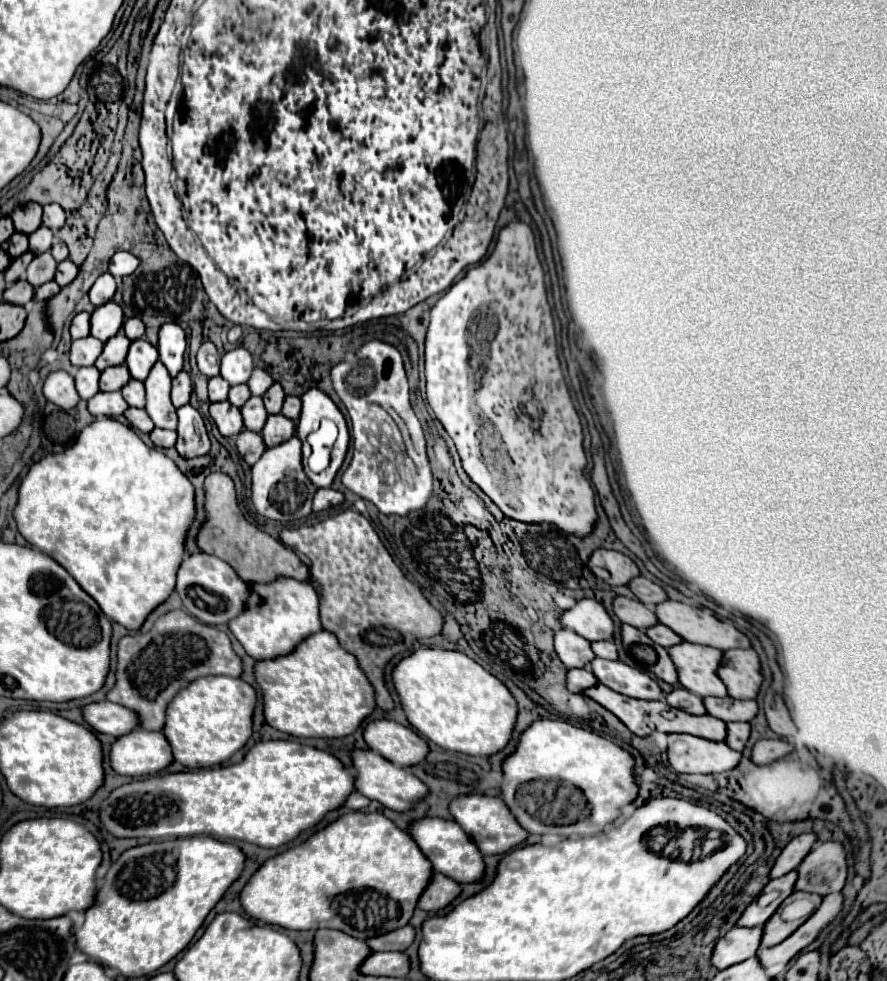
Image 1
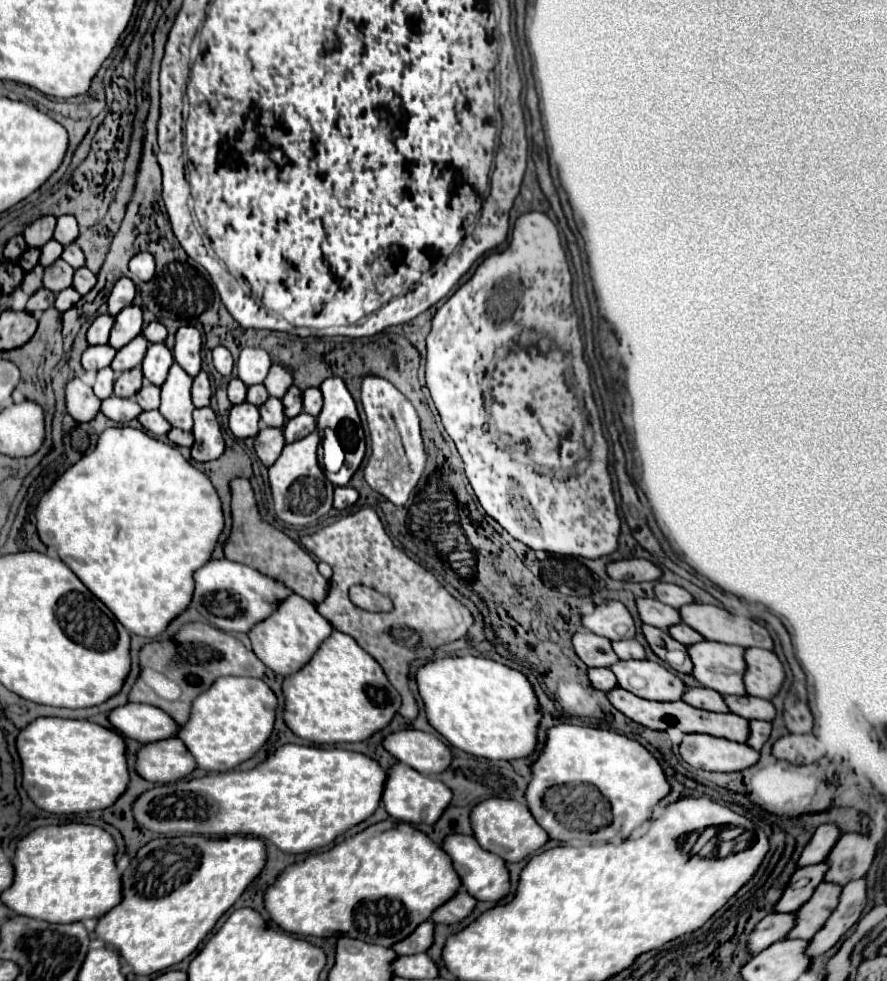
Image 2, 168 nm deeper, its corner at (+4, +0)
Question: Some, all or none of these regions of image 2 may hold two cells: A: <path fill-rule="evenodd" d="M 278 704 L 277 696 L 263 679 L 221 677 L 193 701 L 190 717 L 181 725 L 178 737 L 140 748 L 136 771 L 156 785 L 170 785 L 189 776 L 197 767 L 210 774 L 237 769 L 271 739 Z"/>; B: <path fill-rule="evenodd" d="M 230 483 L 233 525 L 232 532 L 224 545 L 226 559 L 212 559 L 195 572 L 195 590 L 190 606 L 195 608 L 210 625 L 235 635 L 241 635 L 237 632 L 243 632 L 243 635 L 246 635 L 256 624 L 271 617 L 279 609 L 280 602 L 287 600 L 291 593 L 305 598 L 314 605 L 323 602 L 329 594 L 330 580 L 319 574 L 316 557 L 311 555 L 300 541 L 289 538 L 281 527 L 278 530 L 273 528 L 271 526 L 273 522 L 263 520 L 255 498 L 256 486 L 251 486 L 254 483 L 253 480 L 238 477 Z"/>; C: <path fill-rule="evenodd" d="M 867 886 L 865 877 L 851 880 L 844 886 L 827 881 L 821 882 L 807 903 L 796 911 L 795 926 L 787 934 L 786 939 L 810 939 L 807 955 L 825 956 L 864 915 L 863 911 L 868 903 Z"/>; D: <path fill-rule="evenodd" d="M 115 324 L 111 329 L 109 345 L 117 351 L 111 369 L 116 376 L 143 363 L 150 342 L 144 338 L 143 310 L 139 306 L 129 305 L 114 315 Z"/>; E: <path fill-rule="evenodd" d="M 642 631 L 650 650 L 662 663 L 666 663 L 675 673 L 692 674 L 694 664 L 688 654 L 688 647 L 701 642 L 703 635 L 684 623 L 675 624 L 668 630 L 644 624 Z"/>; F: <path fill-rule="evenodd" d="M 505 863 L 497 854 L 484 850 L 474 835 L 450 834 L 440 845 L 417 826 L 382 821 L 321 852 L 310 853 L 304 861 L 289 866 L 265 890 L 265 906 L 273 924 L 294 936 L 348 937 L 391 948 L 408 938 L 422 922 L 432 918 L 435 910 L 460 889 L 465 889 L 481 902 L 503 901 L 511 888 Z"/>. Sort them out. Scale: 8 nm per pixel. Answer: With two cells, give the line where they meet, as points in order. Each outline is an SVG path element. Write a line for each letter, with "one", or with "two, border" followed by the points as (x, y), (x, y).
A: two, border (178, 736), (189, 751), (198, 766)
B: two, border (226, 559), (250, 565), (260, 572), (281, 581), (293, 592)
C: two, border (844, 886), (839, 894), (838, 904), (810, 939)
D: two, border (141, 335), (137, 335), (117, 351)
E: two, border (668, 630), (676, 640), (687, 647)
F: two, border (442, 845), (442, 849), (450, 857), (462, 888)

